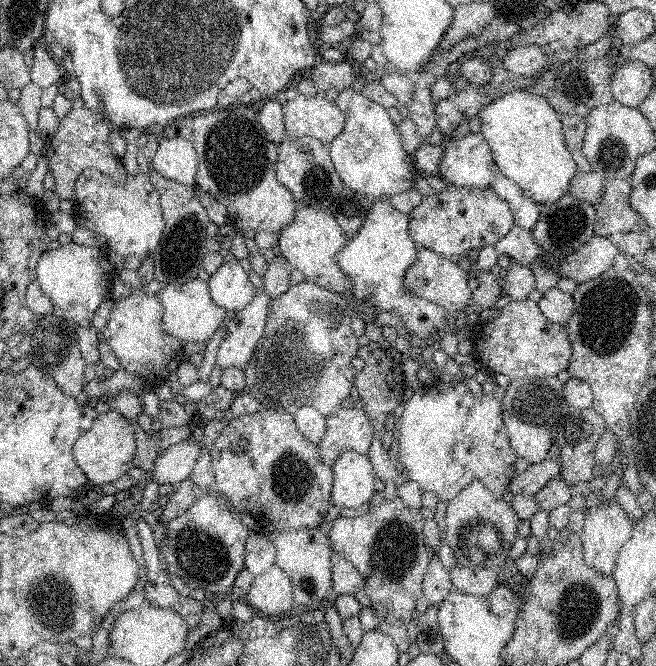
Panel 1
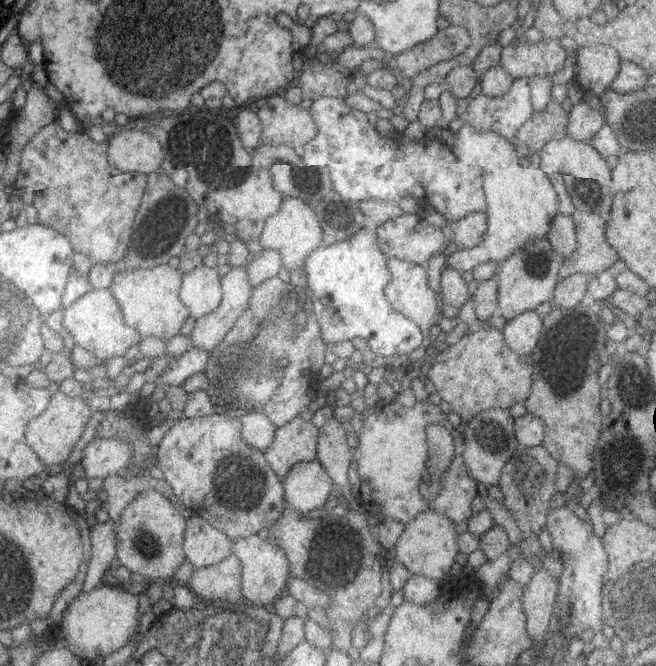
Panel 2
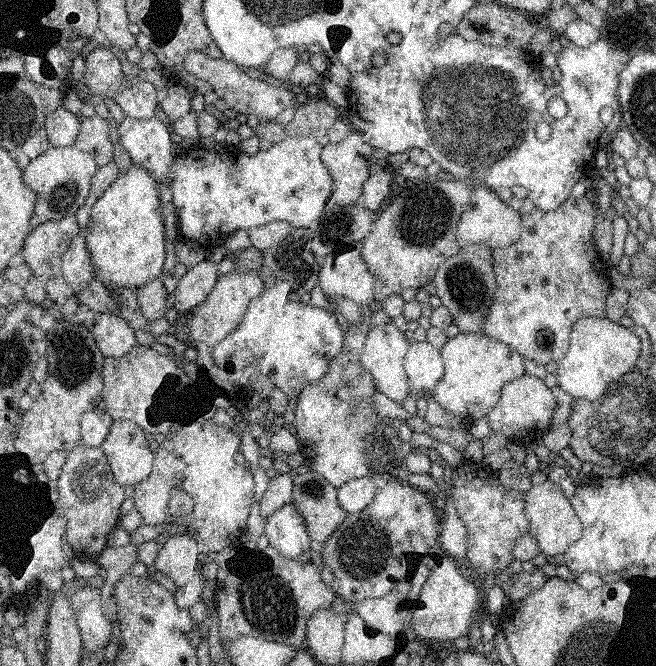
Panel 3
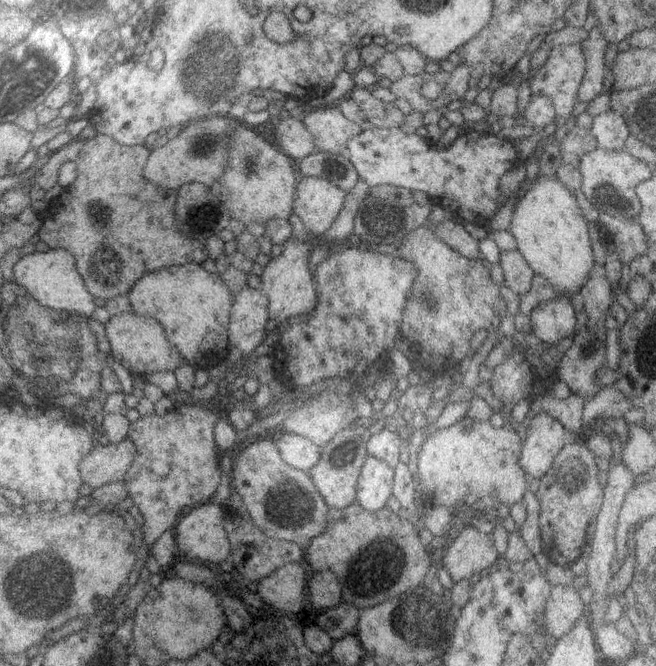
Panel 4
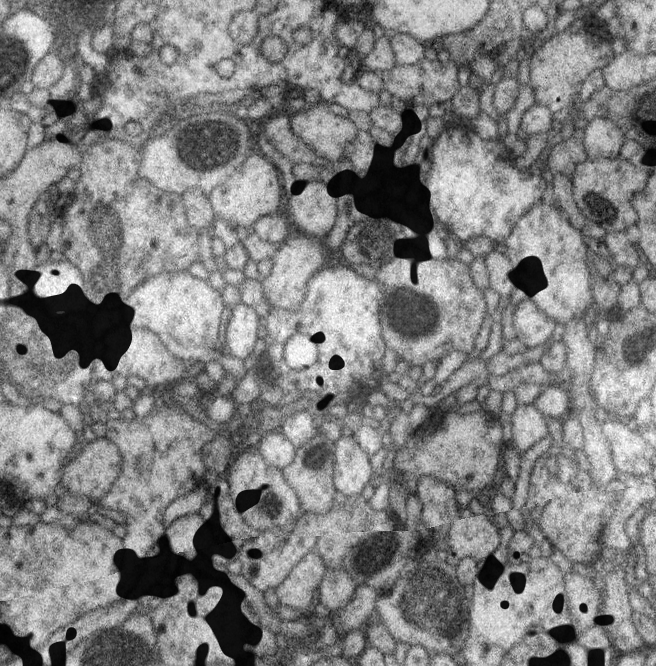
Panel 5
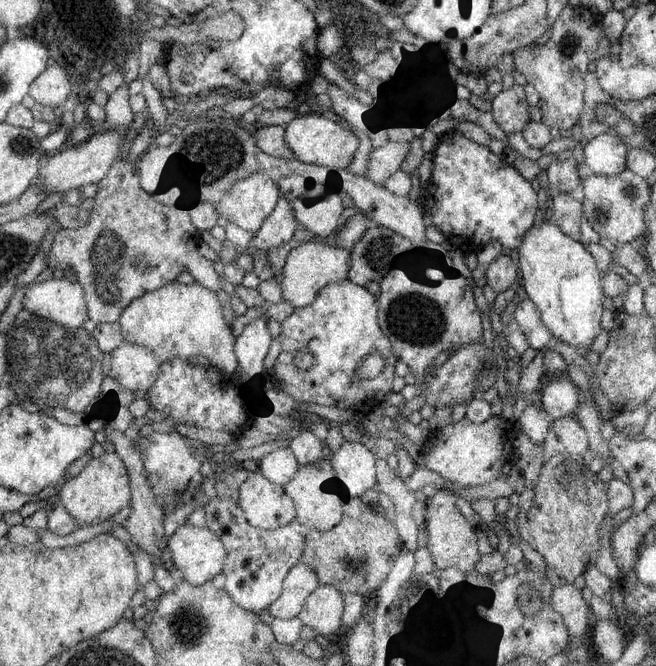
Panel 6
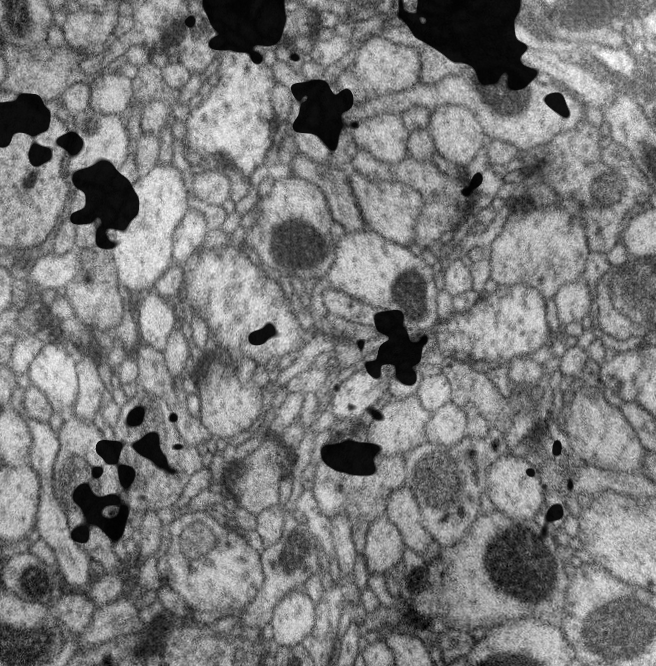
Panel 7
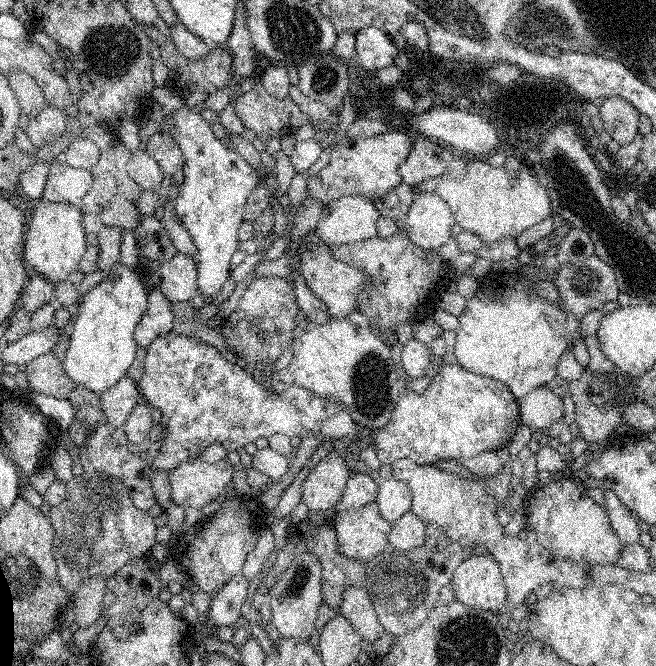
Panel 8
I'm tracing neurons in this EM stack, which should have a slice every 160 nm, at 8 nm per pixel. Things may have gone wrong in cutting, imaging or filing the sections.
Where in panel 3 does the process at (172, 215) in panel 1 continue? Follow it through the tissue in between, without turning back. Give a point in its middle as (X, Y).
(465, 284)

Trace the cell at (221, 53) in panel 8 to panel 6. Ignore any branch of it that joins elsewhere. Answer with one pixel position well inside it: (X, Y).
(514, 29)

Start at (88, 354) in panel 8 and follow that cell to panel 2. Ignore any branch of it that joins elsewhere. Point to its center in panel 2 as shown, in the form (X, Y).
(522, 203)

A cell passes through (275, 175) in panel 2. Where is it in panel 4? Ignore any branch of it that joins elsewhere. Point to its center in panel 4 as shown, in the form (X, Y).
(333, 167)

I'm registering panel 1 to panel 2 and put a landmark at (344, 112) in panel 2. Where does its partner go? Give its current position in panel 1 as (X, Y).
(367, 105)

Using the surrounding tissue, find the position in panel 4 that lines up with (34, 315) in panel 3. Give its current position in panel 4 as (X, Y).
(635, 306)

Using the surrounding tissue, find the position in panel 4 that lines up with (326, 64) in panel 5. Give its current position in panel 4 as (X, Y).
(332, 70)

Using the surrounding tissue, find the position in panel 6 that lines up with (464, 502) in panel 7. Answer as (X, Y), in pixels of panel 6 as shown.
(242, 572)

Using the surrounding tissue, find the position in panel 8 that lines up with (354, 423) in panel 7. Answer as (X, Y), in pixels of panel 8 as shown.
(317, 517)

